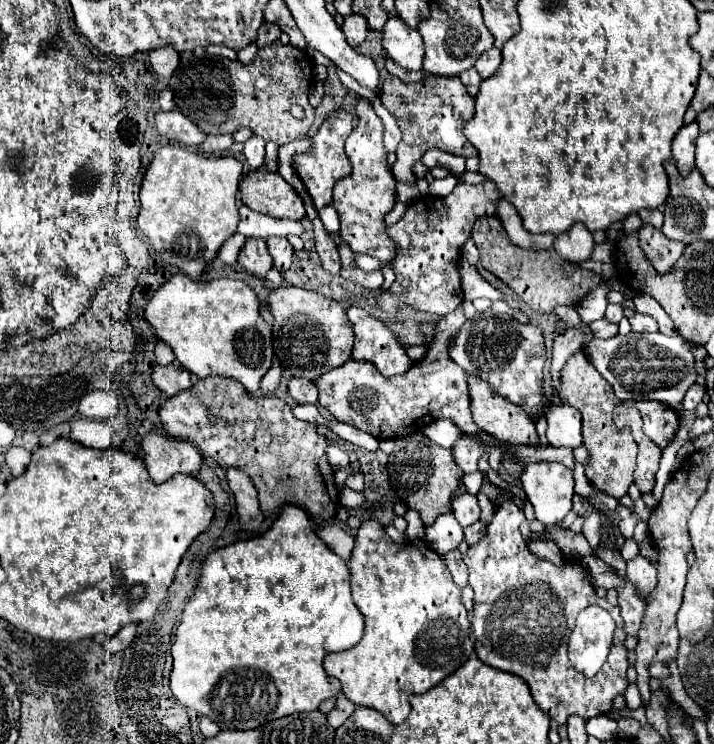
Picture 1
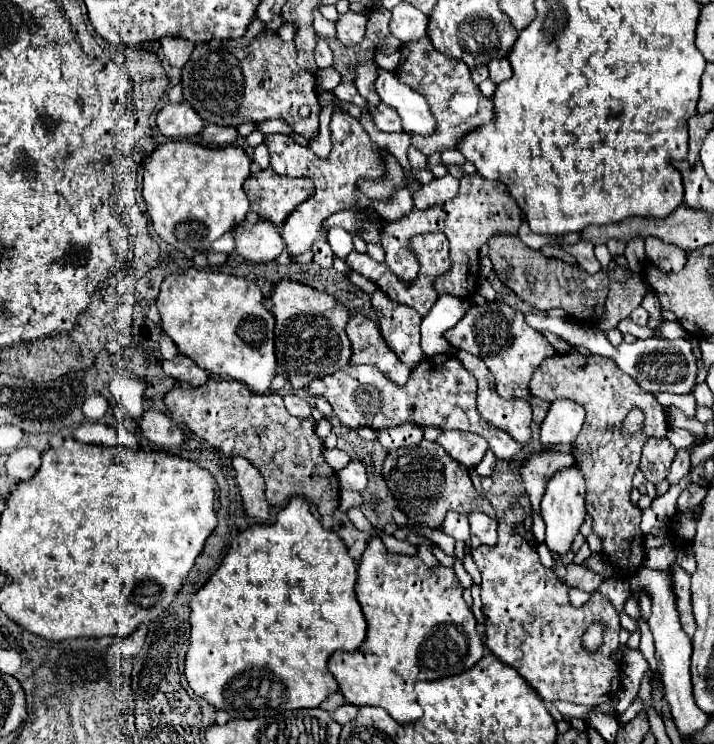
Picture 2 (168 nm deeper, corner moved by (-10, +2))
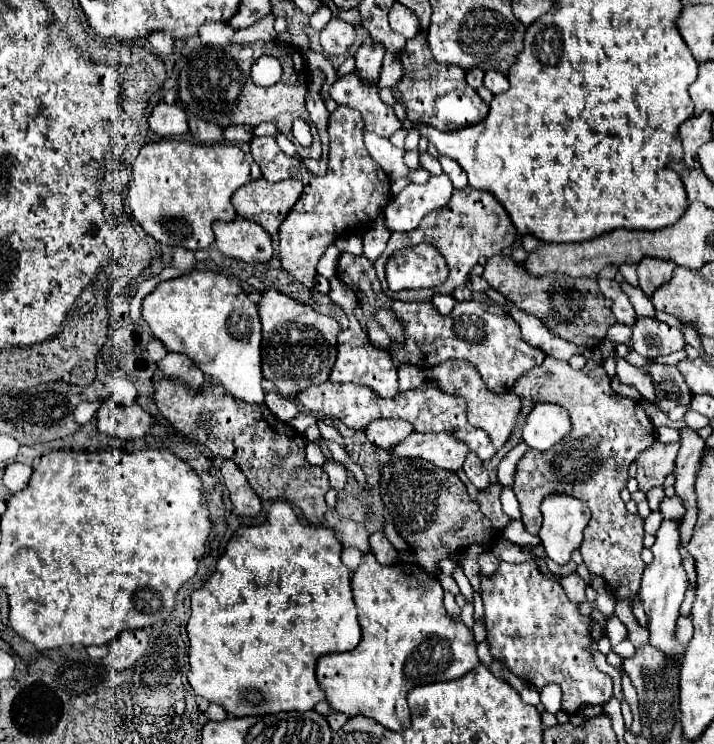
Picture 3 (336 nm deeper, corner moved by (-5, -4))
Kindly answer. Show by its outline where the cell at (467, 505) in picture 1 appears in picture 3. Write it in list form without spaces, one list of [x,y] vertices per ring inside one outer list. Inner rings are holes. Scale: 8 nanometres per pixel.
[[[483,549],[479,553],[479,567],[485,569],[485,575],[493,575],[497,571],[497,565],[499,565],[499,559],[491,551]]]

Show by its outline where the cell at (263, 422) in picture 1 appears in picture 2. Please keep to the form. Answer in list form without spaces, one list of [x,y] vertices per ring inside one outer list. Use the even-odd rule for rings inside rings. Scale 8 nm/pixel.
[[[210,379],[202,387],[174,385],[164,395],[166,409],[176,423],[184,423],[196,437],[228,457],[246,457],[266,481],[266,501],[284,507],[288,499],[306,499],[318,515],[338,509],[338,479],[322,457],[322,441],[314,433],[314,419],[292,417],[276,393],[254,395],[246,385],[228,379]]]

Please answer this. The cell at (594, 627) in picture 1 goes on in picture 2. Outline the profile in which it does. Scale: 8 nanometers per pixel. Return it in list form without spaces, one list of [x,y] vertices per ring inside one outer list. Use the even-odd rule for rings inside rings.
[[[600,623],[590,625],[590,629],[584,633],[584,641],[586,641],[584,645],[588,649],[596,649],[600,645],[600,641],[602,641],[602,627],[600,627]]]

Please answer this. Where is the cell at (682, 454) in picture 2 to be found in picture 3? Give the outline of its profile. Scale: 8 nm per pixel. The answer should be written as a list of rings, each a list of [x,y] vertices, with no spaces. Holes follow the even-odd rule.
[[[655,487],[655,489],[651,489],[651,491],[647,493],[647,499],[649,499],[649,507],[651,507],[651,511],[657,511],[659,505],[661,505],[661,501],[665,499],[665,491],[663,491],[663,487]]]

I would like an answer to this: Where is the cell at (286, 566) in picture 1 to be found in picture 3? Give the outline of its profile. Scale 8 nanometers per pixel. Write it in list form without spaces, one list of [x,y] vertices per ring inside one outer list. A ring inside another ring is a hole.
[[[275,501],[269,509],[269,517],[263,525],[257,527],[239,527],[231,541],[227,543],[225,555],[217,561],[217,569],[209,581],[201,589],[191,595],[191,617],[187,623],[189,633],[189,685],[201,697],[211,703],[221,705],[233,717],[249,717],[249,715],[269,715],[281,711],[311,711],[319,701],[325,699],[325,691],[319,687],[315,679],[315,663],[325,653],[341,653],[351,651],[361,641],[361,627],[357,621],[357,609],[351,597],[351,573],[341,563],[341,543],[335,539],[333,529],[329,527],[313,527],[305,525],[297,519],[293,509],[285,501]]]

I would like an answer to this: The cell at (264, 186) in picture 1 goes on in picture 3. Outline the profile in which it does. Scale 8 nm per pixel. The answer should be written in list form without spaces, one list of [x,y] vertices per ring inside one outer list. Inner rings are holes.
[[[267,179],[249,181],[233,193],[233,207],[239,217],[259,223],[267,233],[275,235],[291,207],[303,193],[301,181],[279,181],[269,183]]]

